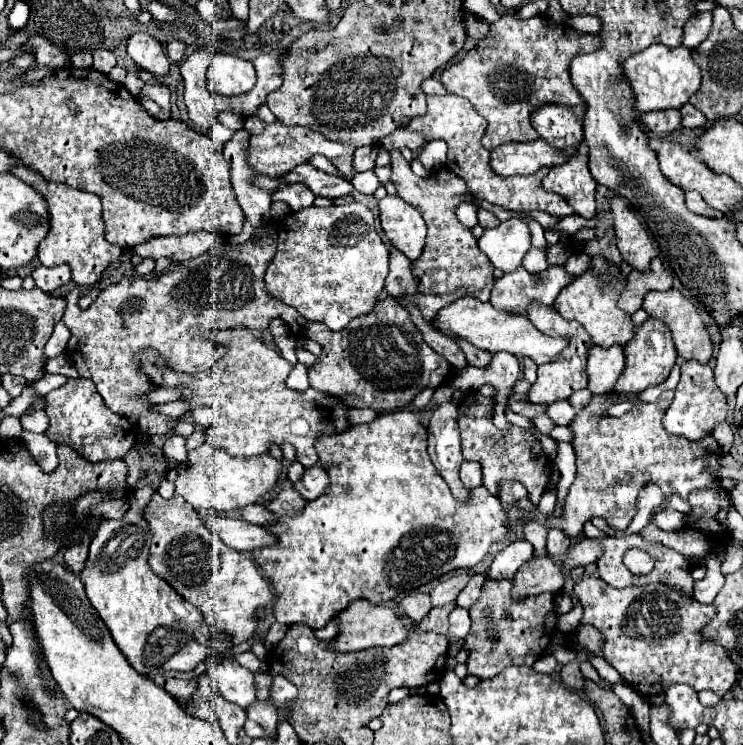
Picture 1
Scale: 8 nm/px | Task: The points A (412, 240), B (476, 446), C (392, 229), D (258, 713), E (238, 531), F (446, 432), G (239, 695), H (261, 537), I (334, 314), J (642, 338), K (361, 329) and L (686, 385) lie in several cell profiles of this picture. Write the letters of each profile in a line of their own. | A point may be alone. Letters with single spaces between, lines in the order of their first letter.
A C
B
D
E H
F
G
I
J
K
L

